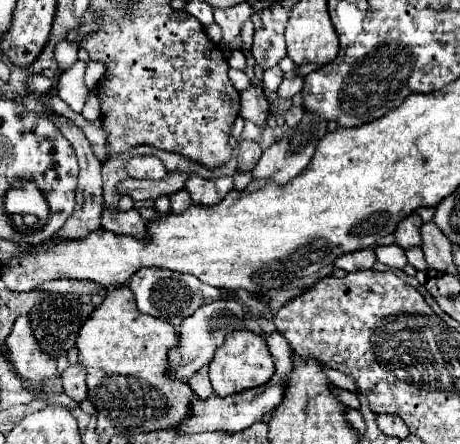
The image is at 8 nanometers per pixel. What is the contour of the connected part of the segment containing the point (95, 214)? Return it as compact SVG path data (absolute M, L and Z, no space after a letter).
M27 95L21 103L25 103L25 107L29 107L29 111L37 111L39 115L49 115L49 119L53 119L53 123L57 123L59 131L63 131L65 139L73 145L75 149L75 155L79 159L79 181L77 181L77 193L75 193L75 209L73 209L73 215L65 221L65 225L61 227L61 231L55 235L57 239L83 239L87 237L91 231L99 229L101 227L101 213L103 213L103 191L101 191L101 161L93 155L91 147L89 147L89 141L85 139L83 131L71 123L69 119L65 119L63 115L57 115L53 111L49 111L41 99L37 95Z

